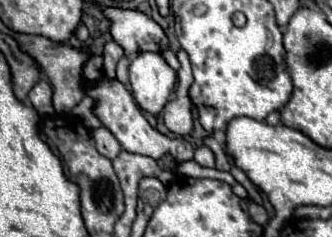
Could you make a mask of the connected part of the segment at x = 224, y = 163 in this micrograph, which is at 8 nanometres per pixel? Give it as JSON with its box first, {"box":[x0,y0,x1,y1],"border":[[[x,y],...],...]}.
{"box":[204,137,232,171],"border":[[[206,137],[204,143],[206,143],[206,145],[214,151],[214,155],[216,155],[216,169],[220,169],[220,171],[230,171],[230,169],[232,169],[232,163],[230,163],[230,159],[226,157],[222,145],[220,145],[214,137]]]}

